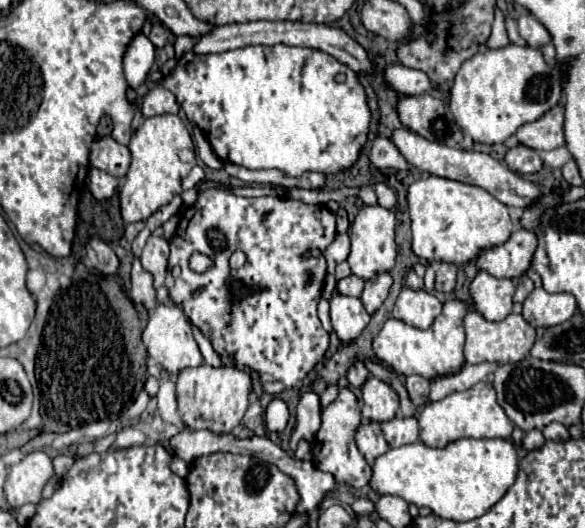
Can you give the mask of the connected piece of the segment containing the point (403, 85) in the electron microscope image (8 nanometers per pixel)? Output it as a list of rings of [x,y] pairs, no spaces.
[[[400,64],[388,66],[384,72],[384,78],[394,90],[398,90],[406,96],[420,96],[420,94],[430,92],[430,88],[432,88],[430,78],[422,70],[406,68]]]

